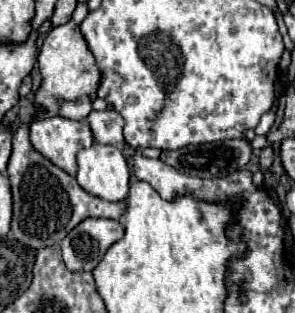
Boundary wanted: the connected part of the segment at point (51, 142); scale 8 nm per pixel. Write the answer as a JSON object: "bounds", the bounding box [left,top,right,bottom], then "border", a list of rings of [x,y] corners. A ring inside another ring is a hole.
{"bounds":[30,115,94,175],"border":[[[60,115],[34,117],[30,141],[38,153],[48,157],[68,175],[76,175],[76,153],[94,143],[88,121],[74,121]]]}

